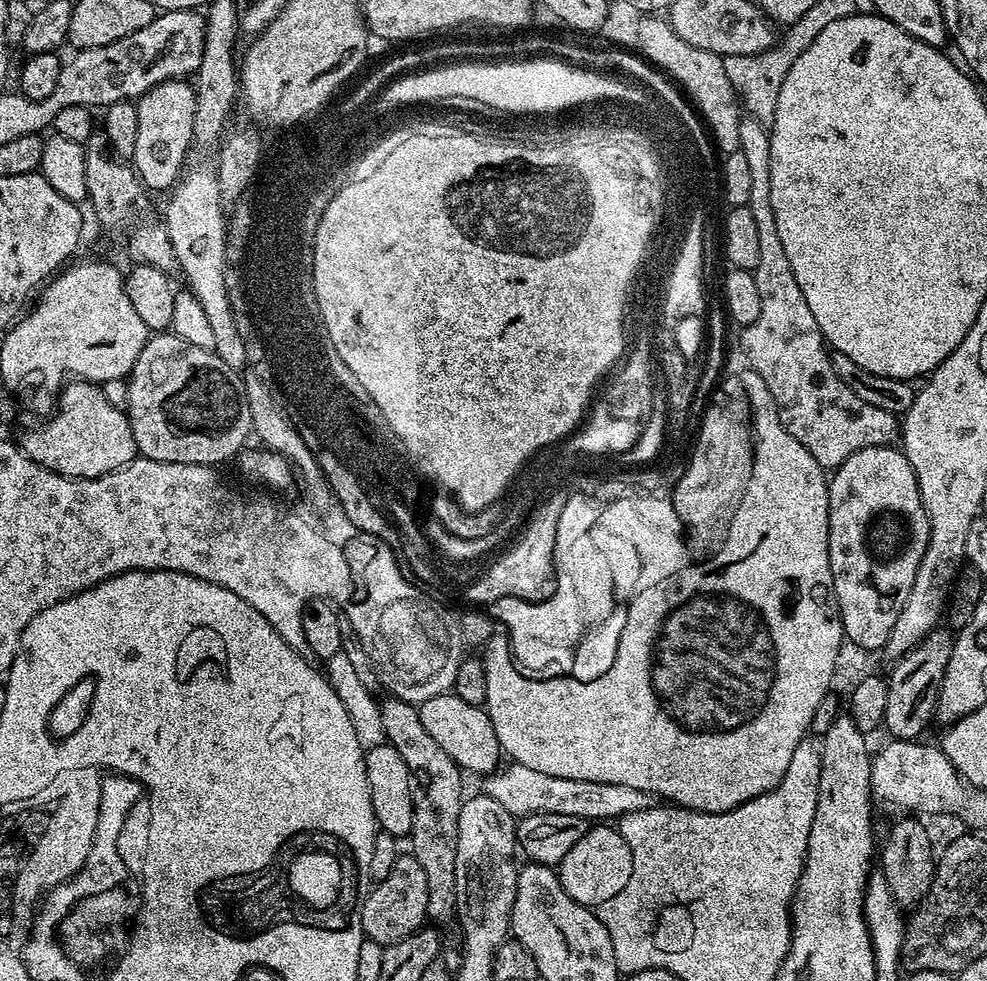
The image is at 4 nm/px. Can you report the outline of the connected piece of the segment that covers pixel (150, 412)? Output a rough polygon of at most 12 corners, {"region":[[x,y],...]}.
{"region":[[149,335],[126,415],[143,459],[220,466],[252,432],[237,373]]}

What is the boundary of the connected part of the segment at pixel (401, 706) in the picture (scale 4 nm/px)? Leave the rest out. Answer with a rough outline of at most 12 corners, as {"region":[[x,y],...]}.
{"region":[[380,704],[387,743],[411,774],[410,854],[428,920],[457,919],[462,770],[420,711]]}

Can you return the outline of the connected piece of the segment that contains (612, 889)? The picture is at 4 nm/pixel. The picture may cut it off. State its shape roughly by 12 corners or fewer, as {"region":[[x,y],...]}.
{"region":[[589,827],[558,875],[593,910],[626,887],[634,862],[619,827]]}

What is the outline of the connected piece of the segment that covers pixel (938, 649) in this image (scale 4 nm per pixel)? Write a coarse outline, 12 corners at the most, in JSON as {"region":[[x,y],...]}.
{"region":[[937,626],[887,673],[883,731],[933,723],[953,633]]}

